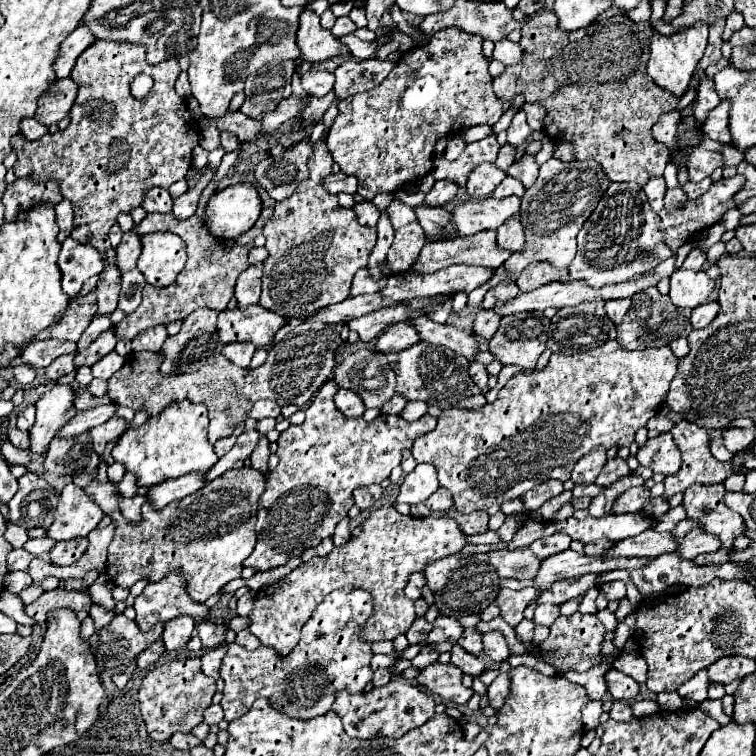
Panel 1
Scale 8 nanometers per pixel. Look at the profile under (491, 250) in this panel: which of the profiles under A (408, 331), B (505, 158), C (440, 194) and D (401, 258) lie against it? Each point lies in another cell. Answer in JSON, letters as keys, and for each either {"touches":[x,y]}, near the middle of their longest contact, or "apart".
{"A":"apart","B":"apart","C":"apart","D":{"touches":[418,254]}}

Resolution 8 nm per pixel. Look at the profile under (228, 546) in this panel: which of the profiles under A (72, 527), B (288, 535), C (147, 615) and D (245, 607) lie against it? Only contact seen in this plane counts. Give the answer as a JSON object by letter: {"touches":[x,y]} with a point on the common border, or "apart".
{"A":{"touches":[93,500]},"B":{"touches":[256,522]},"C":{"touches":[184,584]},"D":"apart"}

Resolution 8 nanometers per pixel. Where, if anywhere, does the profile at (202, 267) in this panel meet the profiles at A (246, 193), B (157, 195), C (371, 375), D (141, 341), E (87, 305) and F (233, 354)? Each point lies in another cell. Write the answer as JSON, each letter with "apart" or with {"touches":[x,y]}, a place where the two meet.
{"A":{"touches":[210,232]},"B":{"touches":[159,212]},"C":"apart","D":{"touches":[148,328]},"E":"apart","F":"apart"}

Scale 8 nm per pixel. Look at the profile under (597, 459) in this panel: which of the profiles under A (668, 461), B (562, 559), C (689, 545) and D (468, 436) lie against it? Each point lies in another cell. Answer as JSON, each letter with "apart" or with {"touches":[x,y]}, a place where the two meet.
{"A":"apart","B":"apart","C":"apart","D":{"touches":[584,455]}}

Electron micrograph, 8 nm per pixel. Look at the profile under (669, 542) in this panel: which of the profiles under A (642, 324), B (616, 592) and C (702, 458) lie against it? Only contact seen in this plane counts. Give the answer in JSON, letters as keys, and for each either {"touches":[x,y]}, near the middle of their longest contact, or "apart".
{"A":"apart","B":"apart","C":"apart"}

